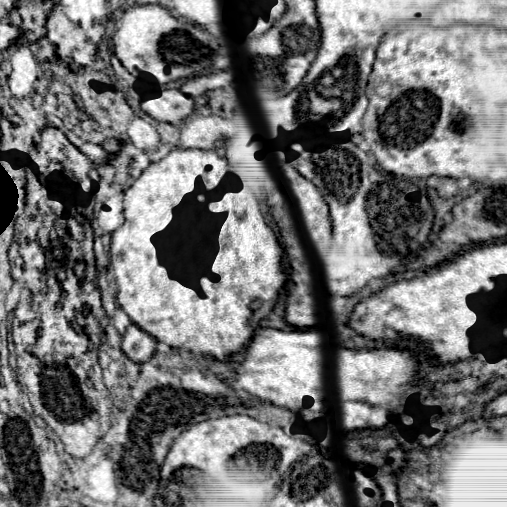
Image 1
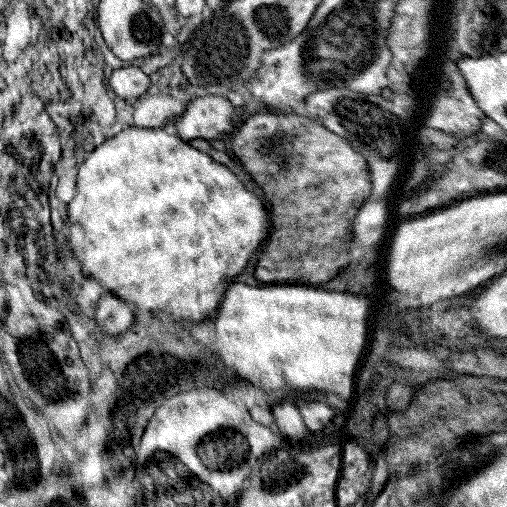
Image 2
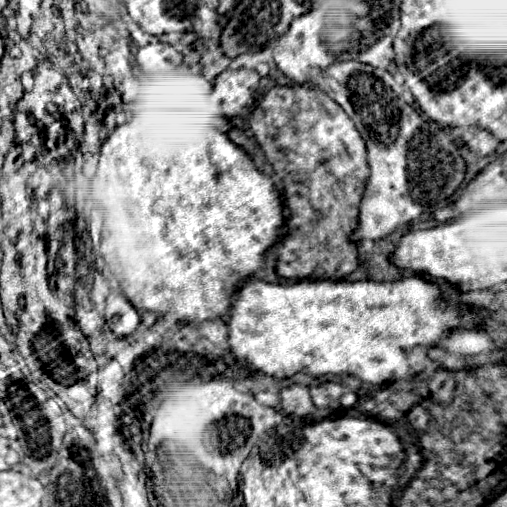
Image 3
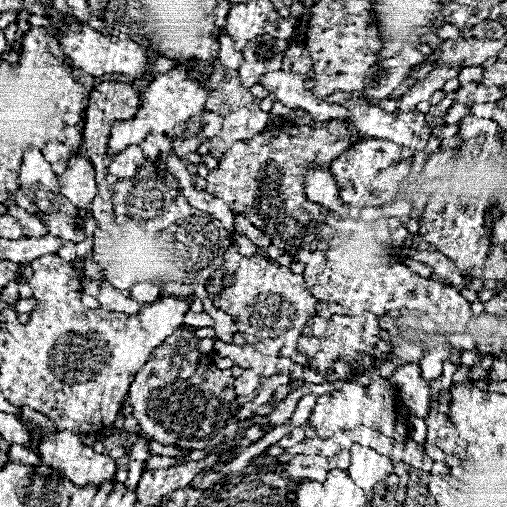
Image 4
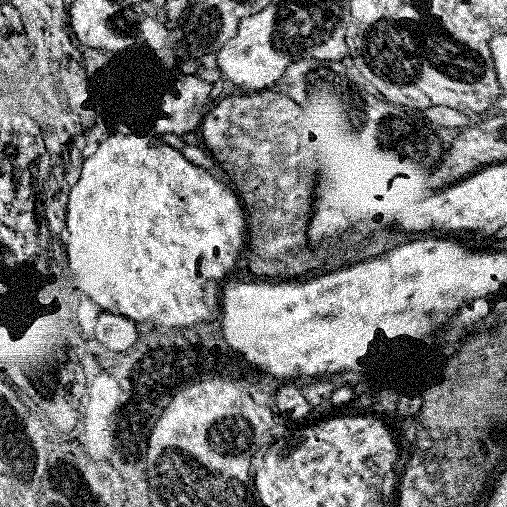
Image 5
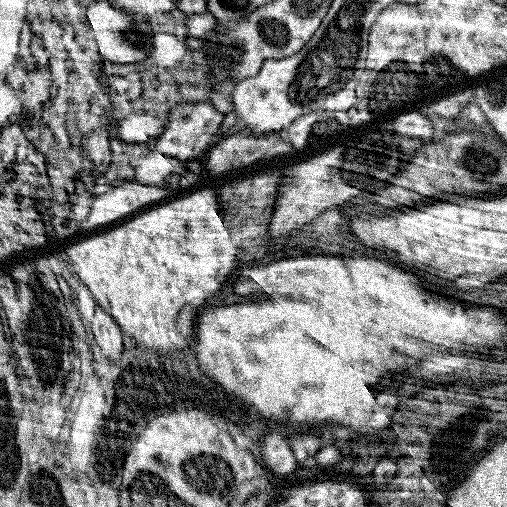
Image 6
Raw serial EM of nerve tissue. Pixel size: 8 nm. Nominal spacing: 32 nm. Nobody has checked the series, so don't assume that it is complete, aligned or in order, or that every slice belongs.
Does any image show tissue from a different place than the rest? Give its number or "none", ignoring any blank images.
4

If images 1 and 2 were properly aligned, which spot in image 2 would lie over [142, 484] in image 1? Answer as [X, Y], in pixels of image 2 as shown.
[122, 469]

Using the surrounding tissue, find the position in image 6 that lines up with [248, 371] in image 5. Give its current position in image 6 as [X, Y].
[227, 407]

